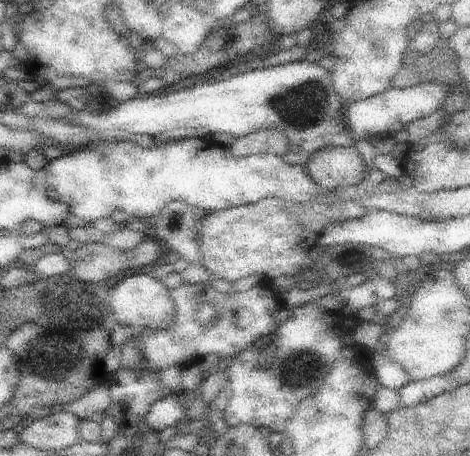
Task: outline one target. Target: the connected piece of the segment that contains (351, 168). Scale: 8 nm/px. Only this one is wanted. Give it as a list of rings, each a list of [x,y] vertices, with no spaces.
[[[352,145],[344,148],[326,146],[310,155],[305,165],[310,178],[318,186],[334,190],[360,184],[368,174],[368,163],[370,160]]]

